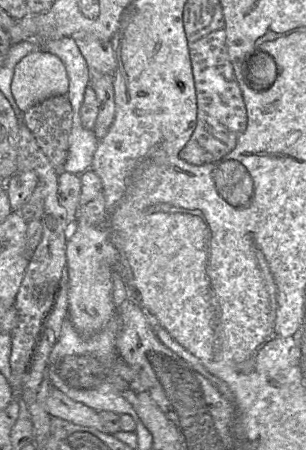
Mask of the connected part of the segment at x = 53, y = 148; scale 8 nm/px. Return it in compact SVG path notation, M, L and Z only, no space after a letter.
M67 95L52 96L32 106L24 112L23 123L57 173L64 172L73 124L72 106Z

